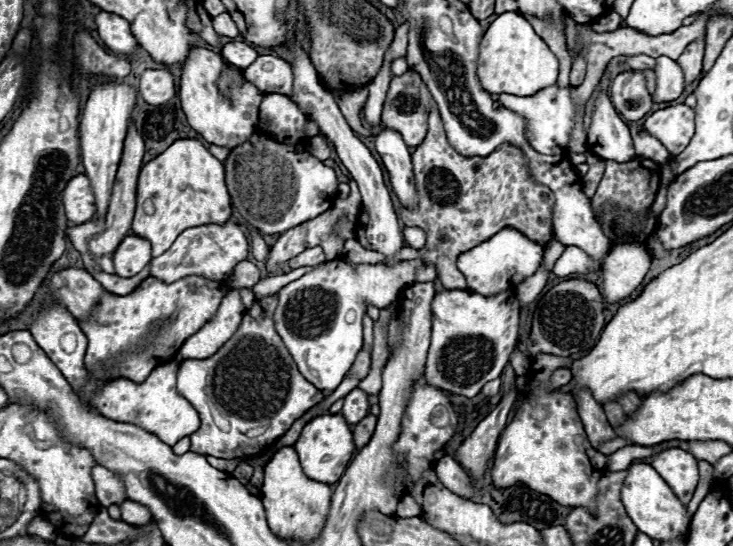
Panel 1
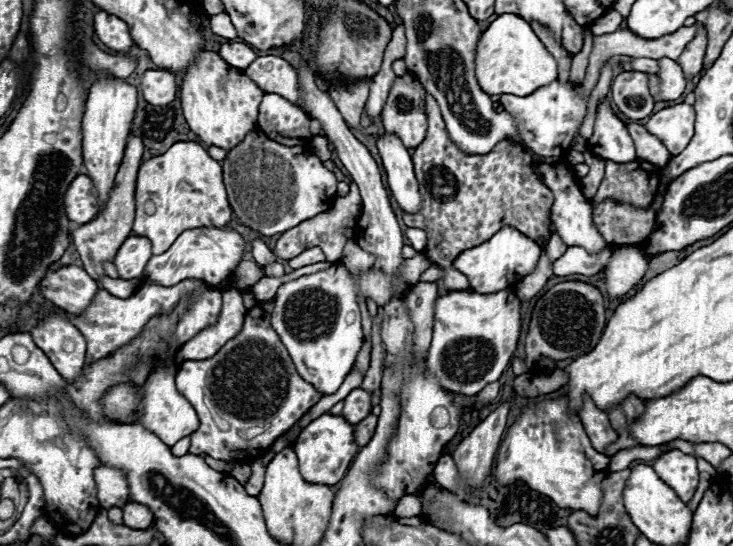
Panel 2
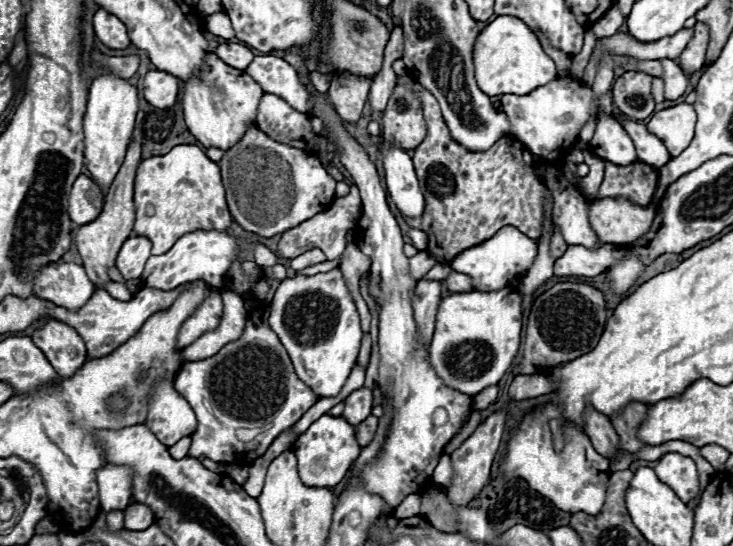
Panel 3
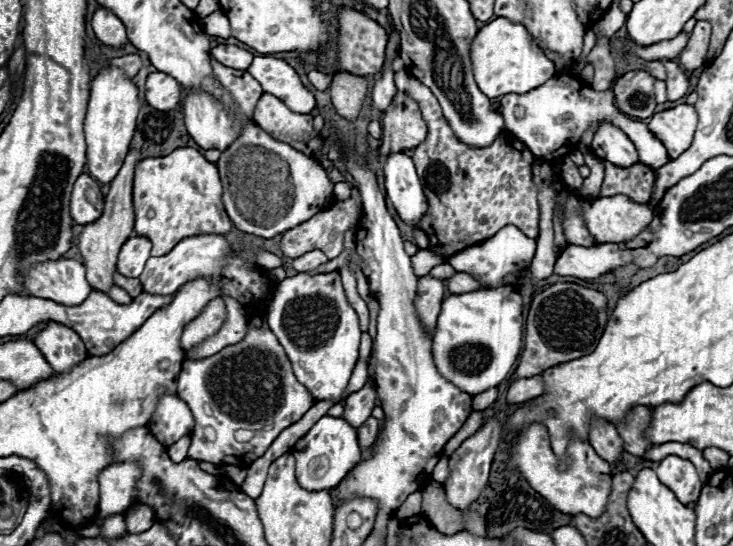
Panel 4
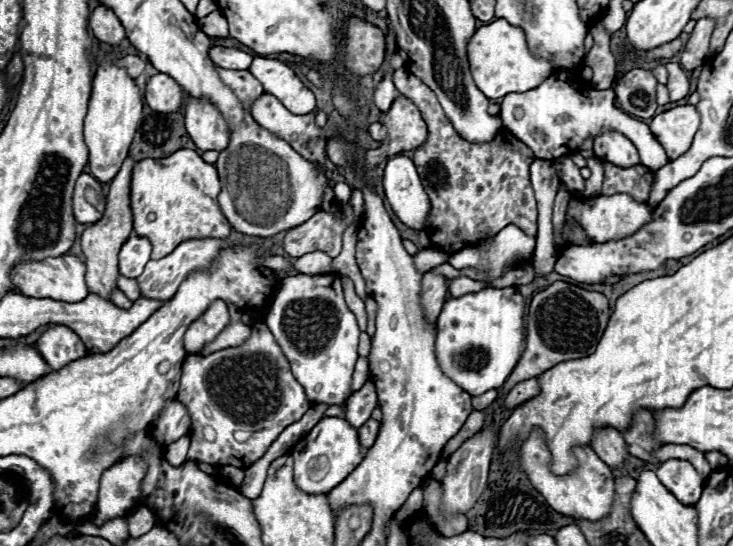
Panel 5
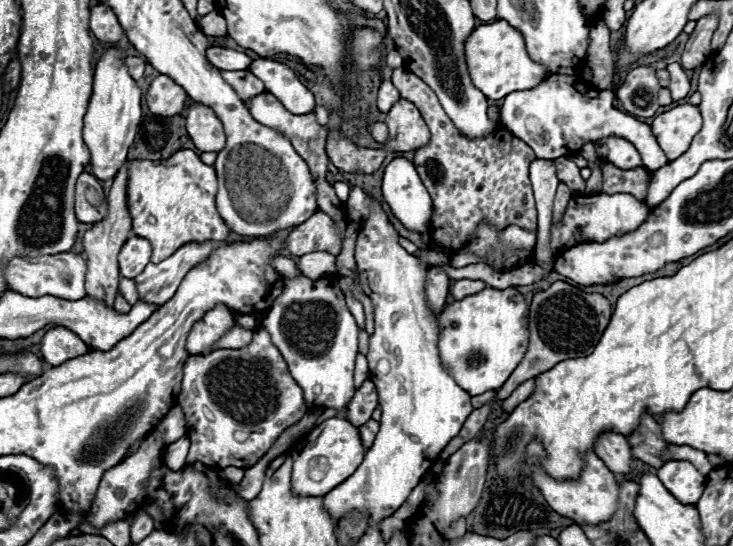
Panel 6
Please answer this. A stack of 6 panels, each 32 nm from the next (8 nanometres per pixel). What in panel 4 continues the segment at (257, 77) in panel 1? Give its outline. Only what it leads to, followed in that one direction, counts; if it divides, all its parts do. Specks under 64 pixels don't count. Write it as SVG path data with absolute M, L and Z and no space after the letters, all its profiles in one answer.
M256 56L248 68L248 74L256 78L264 92L278 96L288 108L300 114L310 114L316 108L314 94L300 82L296 70L280 58Z

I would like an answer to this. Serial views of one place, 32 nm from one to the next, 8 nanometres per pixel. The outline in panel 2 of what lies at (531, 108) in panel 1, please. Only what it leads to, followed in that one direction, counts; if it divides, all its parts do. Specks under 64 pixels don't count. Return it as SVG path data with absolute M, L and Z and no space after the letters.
M552 82L544 88L538 88L532 96L502 94L500 100L502 106L510 110L512 116L518 120L518 131L524 143L540 156L562 156L568 152L572 136L586 116L588 104L588 98L580 98L578 86L570 82L568 84Z

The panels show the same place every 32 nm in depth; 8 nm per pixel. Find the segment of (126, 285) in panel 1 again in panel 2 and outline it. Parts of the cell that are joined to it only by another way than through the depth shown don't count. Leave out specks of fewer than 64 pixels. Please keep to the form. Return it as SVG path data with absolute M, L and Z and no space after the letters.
M142 272L138 278L130 278L130 280L124 280L124 278L110 278L110 276L100 276L100 286L104 290L108 290L112 296L130 296L136 288L136 282L142 282L146 274Z

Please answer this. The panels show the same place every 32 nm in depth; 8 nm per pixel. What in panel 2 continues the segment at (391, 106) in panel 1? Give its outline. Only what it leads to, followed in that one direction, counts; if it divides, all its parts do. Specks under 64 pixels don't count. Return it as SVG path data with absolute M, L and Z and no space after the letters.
M412 72L398 76L390 88L380 120L384 130L400 136L406 148L416 148L426 136L426 94Z

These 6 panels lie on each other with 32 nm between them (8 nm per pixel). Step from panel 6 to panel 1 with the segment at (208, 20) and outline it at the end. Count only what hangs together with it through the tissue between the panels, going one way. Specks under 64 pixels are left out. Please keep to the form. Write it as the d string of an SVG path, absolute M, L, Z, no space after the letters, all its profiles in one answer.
M224 12L224 14L220 14L220 16L214 16L214 18L212 18L212 24L214 24L216 32L220 32L222 36L236 38L236 36L240 34L240 32L238 32L236 22L230 18L230 14L228 14L228 12Z

